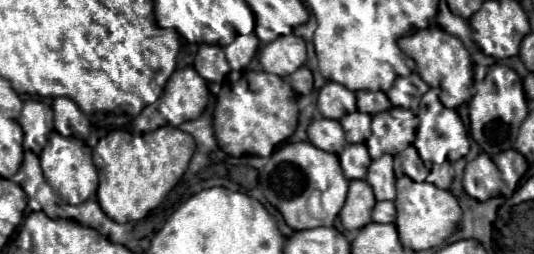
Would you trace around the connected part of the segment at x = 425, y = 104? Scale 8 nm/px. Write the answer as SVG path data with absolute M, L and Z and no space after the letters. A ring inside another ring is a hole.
M429 89L423 97L421 97L421 103L419 103L419 127L417 127L417 135L415 135L415 147L419 151L419 157L423 159L425 165L431 165L431 163L445 163L445 161L451 161L455 163L457 159L465 157L469 153L469 135L467 135L467 129L465 129L465 135L463 135L463 121L461 117L457 115L455 109L447 109L437 93L439 89Z

